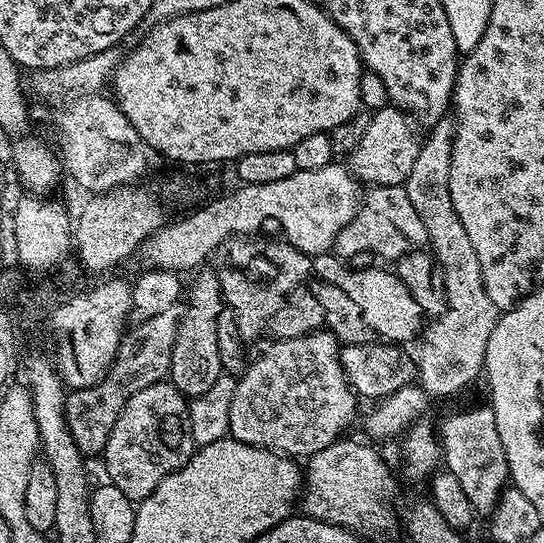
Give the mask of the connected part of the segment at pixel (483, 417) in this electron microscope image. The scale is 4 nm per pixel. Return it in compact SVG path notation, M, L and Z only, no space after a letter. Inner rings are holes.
M490 404L475 405L460 413L451 413L437 429L441 438L441 461L445 469L455 475L474 512L490 515L499 497L509 485L507 456L501 447L501 435L497 435L497 419Z

